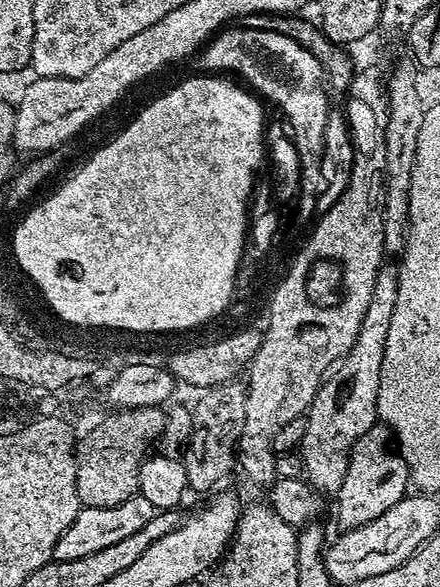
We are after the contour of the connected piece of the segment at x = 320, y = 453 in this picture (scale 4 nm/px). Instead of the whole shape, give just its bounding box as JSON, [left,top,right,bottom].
[301,264,399,496]

